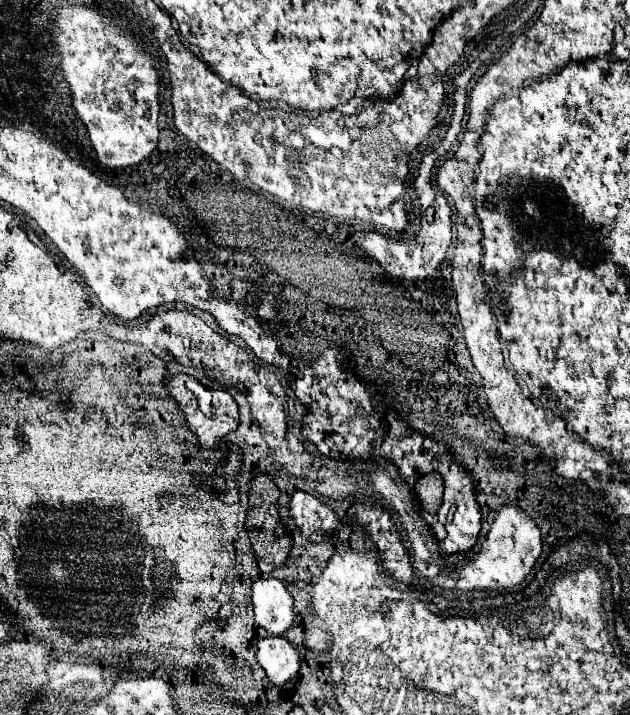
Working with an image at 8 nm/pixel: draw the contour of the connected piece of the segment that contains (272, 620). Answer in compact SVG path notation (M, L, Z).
M257 579L251 589L251 603L255 611L255 623L267 629L271 635L283 635L293 625L293 597L279 579Z

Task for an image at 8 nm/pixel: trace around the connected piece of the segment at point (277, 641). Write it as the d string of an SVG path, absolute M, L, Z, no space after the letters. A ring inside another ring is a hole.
M267 637L259 641L257 661L275 687L285 685L299 671L299 653L283 637Z

